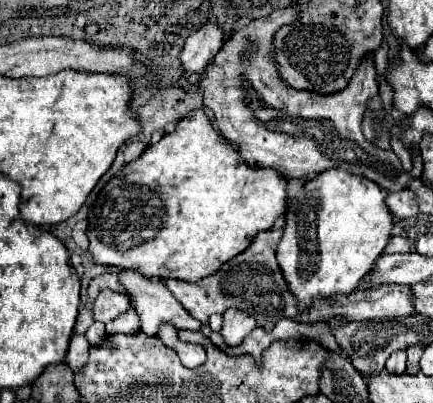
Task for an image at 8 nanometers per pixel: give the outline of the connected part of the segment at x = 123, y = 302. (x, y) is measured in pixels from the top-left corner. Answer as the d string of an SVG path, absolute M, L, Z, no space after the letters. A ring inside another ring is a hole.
M103 289L93 303L93 319L101 323L109 323L127 309L131 309L131 301L125 293Z

